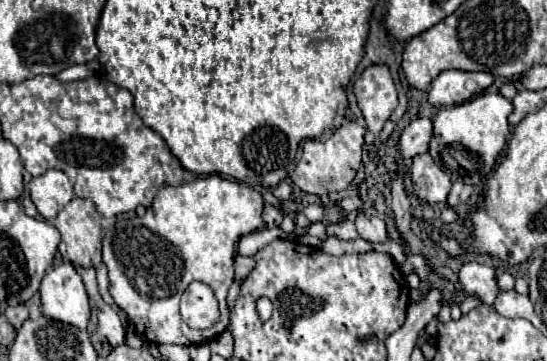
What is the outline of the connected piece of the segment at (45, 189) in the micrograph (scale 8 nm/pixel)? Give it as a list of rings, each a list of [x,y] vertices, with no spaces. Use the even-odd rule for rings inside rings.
[[[47,170],[29,182],[31,200],[39,214],[51,222],[73,198],[73,184],[61,170]]]

